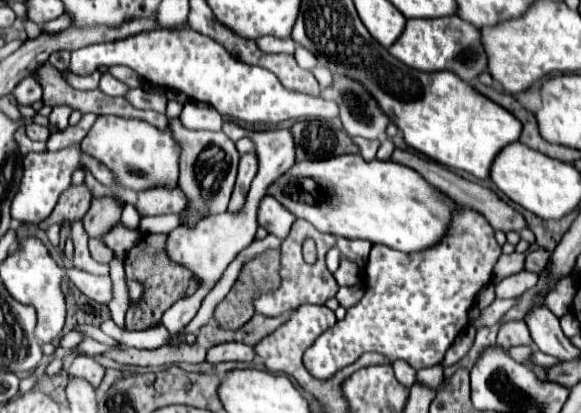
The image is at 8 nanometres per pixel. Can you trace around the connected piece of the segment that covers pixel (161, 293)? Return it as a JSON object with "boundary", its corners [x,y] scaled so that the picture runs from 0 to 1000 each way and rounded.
{"boundary":[[[253,567],[239,591],[232,591],[219,610],[219,625],[215,625],[219,673],[246,688],[246,712],[239,731],[222,741],[219,751],[219,765],[215,765],[219,799],[253,799],[260,789],[270,789],[277,780],[281,755],[294,736],[301,736],[308,722],[329,717],[339,702],[339,673],[322,649],[312,649],[287,625],[284,581],[287,581],[284,567]]]}

